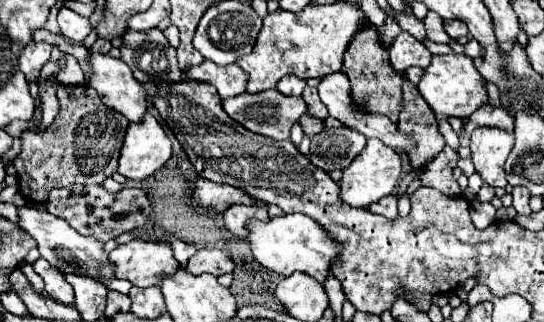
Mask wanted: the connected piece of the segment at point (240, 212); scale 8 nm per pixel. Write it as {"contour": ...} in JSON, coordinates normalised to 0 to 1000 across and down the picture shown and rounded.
{"contour":[[[476,627],[465,640],[454,634],[428,634],[428,646],[417,646],[410,658],[410,683],[414,683],[414,708],[425,714],[432,733],[439,733],[443,745],[454,745],[454,714],[450,714],[450,689],[454,677],[476,677],[476,683],[491,683],[491,634]]]}

